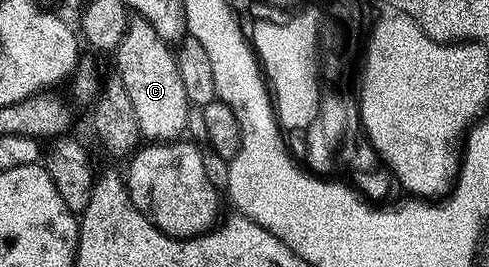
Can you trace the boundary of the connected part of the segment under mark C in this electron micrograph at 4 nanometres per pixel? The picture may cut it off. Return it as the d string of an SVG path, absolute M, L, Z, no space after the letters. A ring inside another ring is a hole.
M142 18L127 22L127 33L121 38L113 53L117 75L125 82L133 110L137 114L140 137L151 142L174 142L187 132L186 118L192 106L185 94L185 82L181 82L181 70L177 70L172 45L162 40L153 26Z

